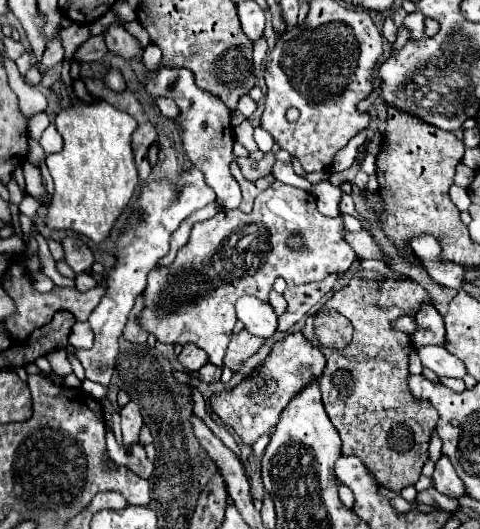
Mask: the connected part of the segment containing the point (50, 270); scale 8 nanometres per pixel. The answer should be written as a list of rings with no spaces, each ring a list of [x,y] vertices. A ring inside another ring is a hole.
[[[36,233],[35,239],[39,244],[39,252],[41,252],[38,258],[41,264],[41,271],[43,272],[43,274],[50,278],[56,286],[74,287],[73,279],[62,277],[62,275],[57,271],[55,265],[56,261],[53,259],[50,253],[47,241],[39,233]]]

